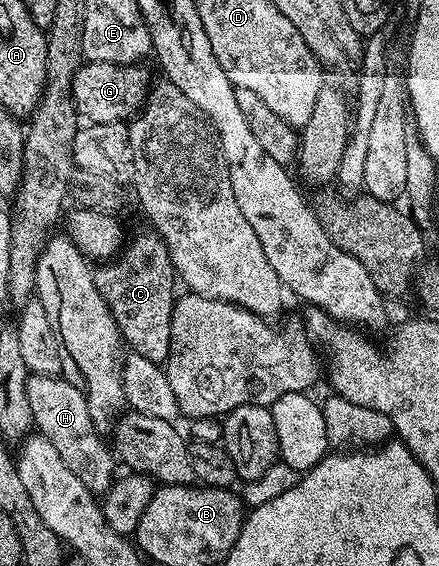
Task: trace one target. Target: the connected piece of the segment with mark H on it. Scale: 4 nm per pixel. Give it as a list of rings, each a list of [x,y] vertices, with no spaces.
[[[31,374],[26,380],[28,387],[28,401],[31,404],[34,426],[37,432],[48,438],[52,447],[56,447],[60,459],[68,463],[72,475],[88,487],[88,491],[95,495],[105,495],[116,480],[114,463],[116,453],[108,444],[105,436],[92,423],[91,412],[88,411],[86,397],[81,389],[70,384],[61,376],[36,376]]]

